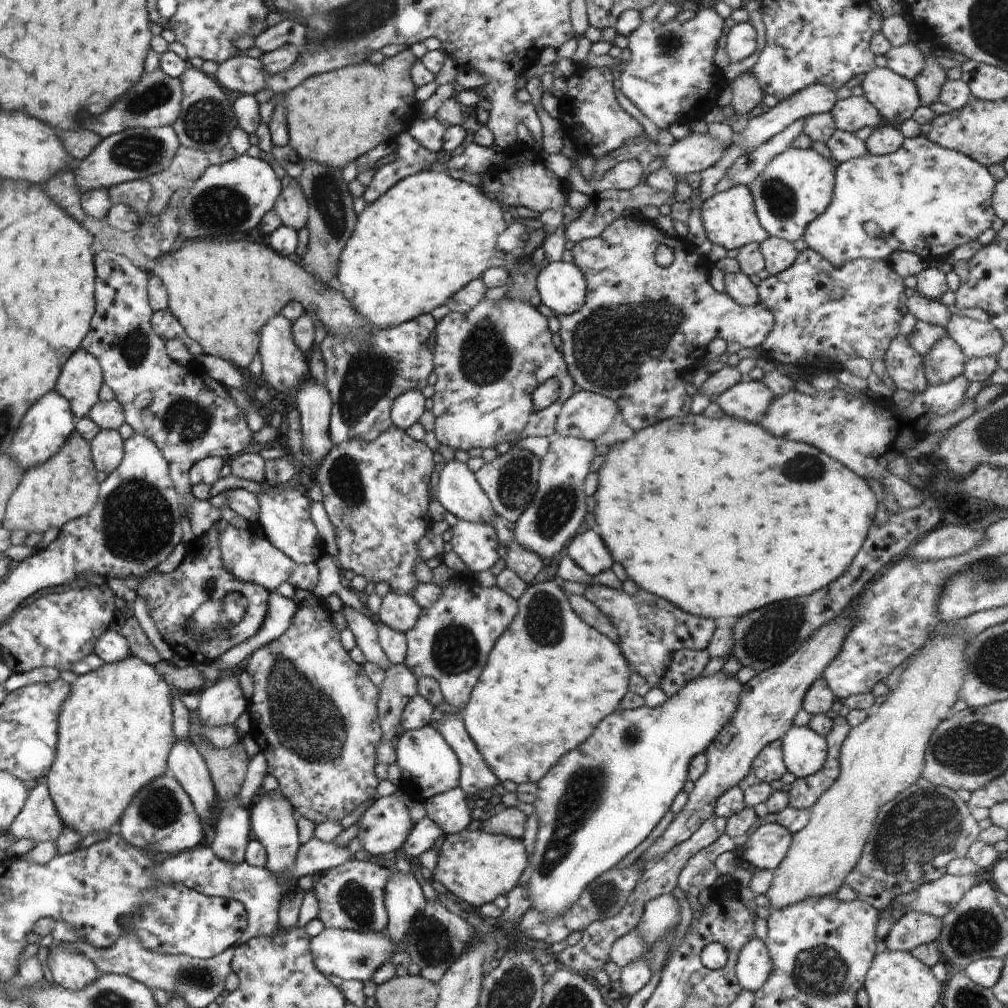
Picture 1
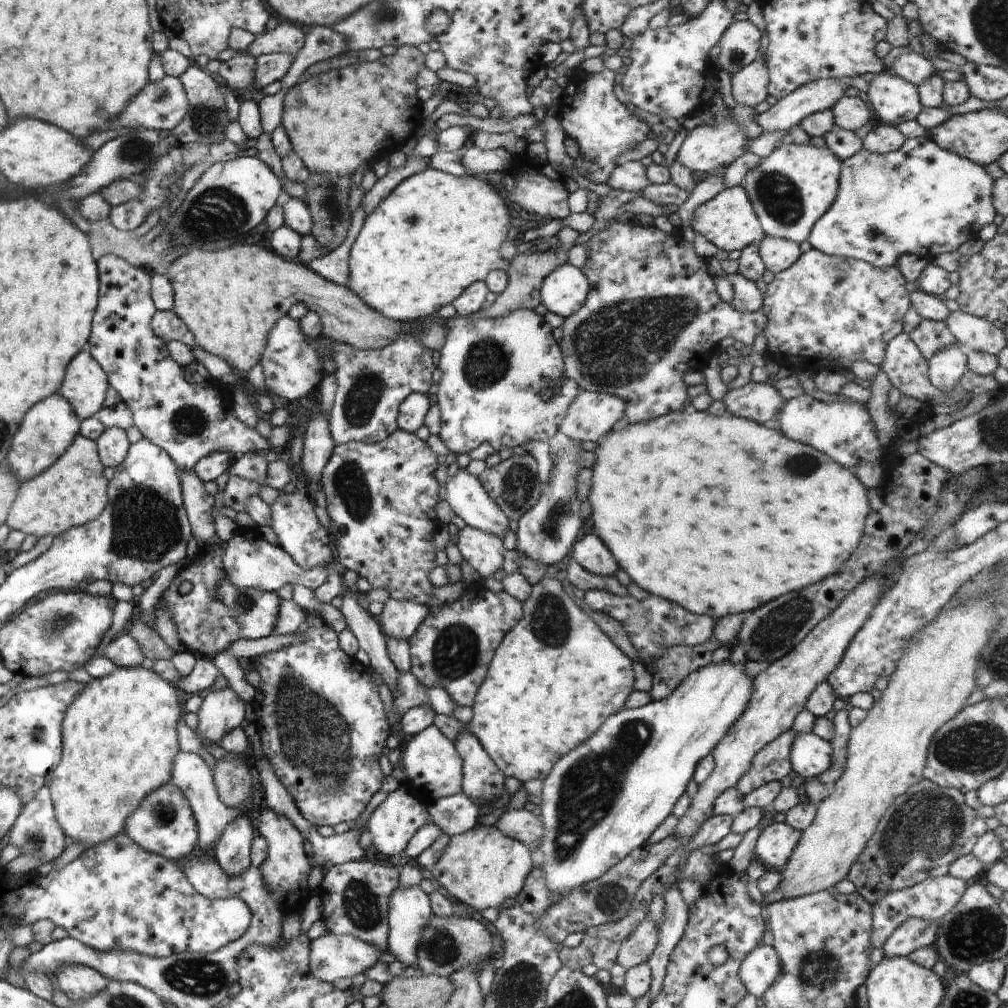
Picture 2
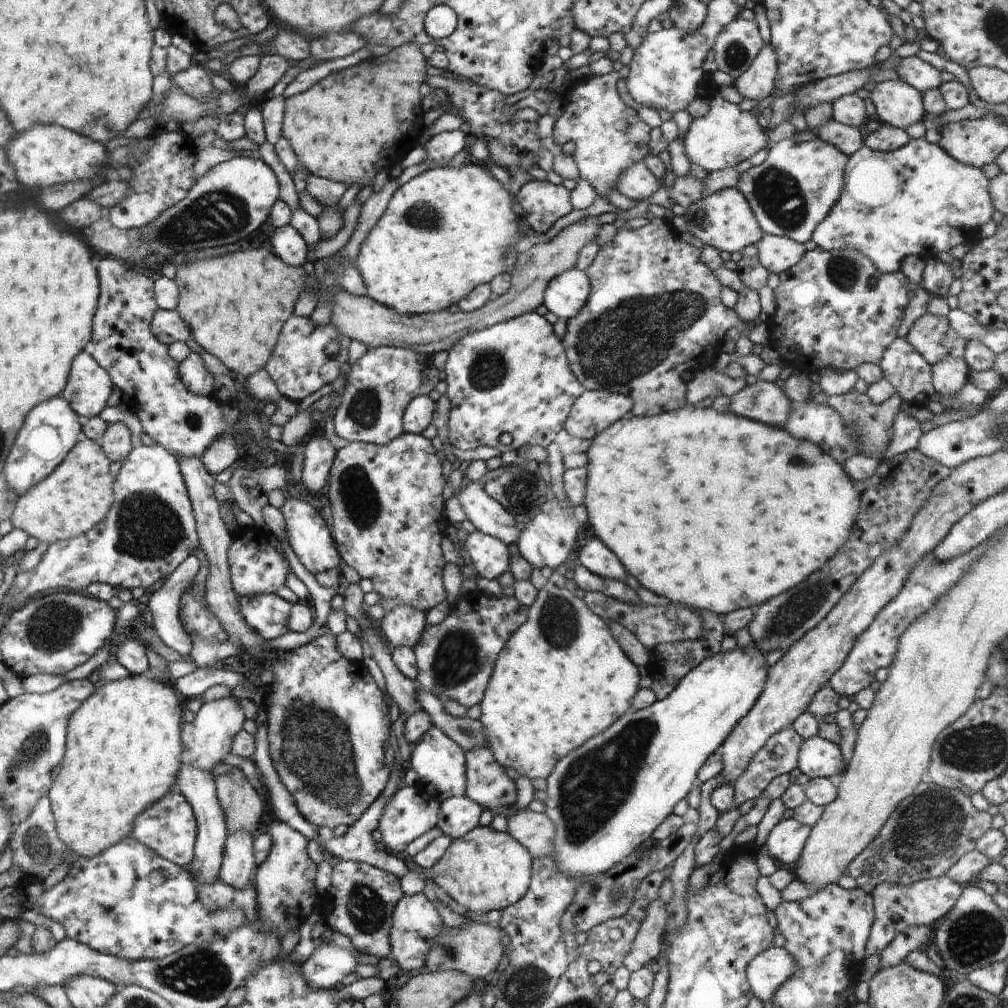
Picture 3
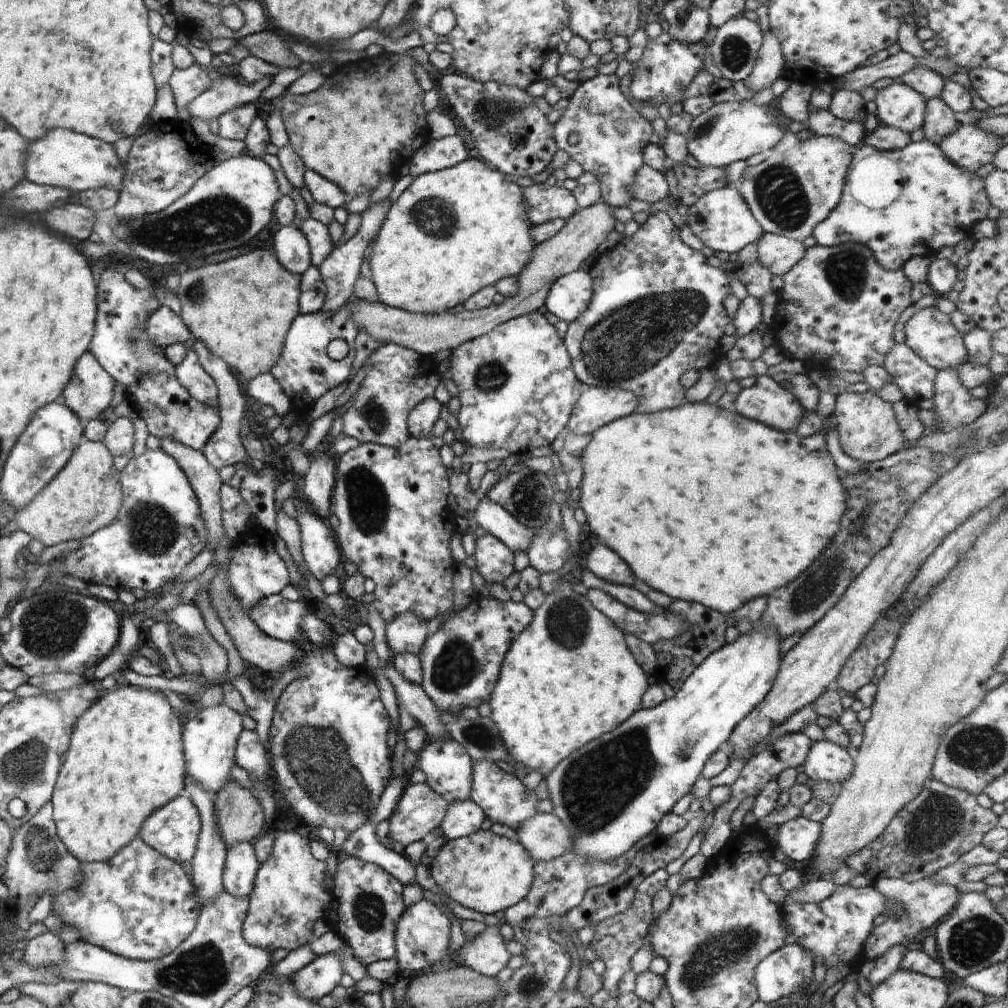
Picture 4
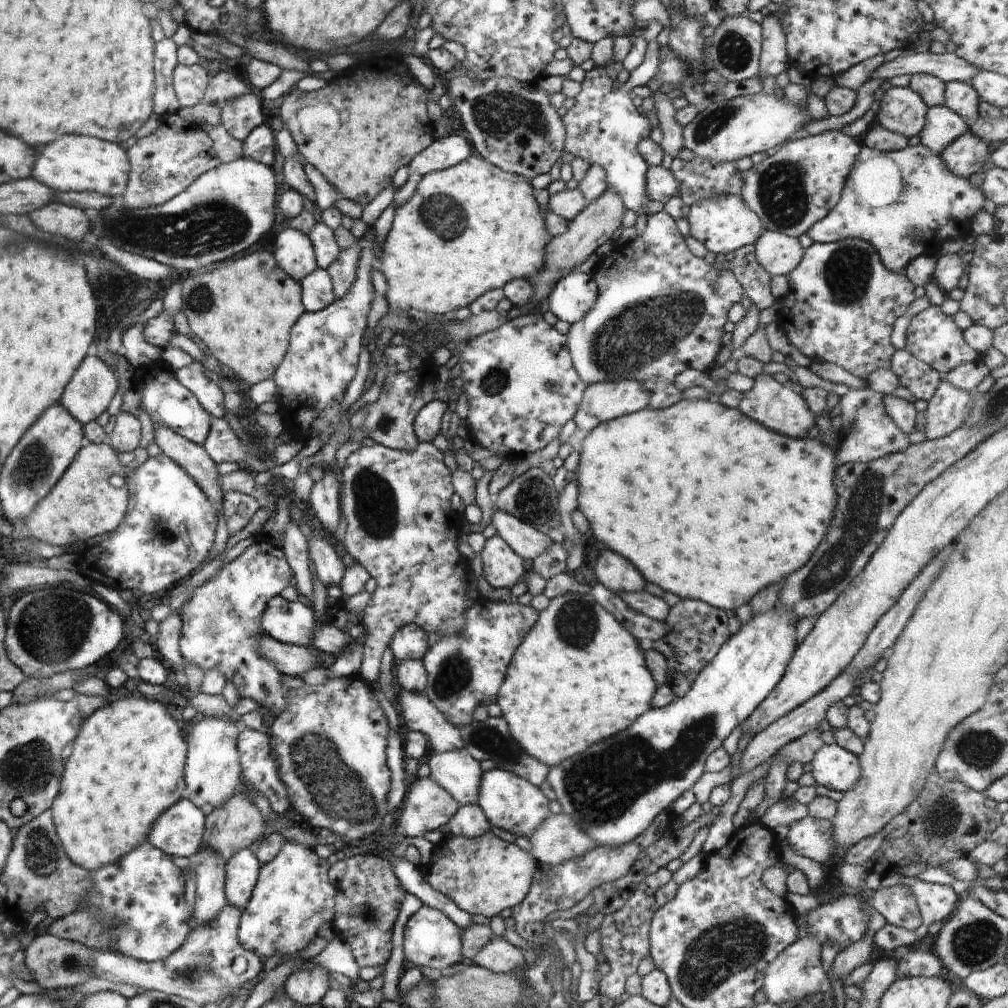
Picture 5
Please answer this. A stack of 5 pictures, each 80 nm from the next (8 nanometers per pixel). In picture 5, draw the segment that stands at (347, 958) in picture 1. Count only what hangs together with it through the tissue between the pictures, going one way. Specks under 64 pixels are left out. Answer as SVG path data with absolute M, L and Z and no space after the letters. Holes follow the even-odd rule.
M322 967L313 970L296 970L284 981L282 992L298 1005L314 1006L328 992L331 973Z

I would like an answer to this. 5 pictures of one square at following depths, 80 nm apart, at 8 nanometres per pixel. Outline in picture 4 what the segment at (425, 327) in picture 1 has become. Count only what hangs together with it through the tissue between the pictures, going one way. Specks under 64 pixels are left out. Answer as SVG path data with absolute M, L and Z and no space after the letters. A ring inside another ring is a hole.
M396 343L381 345L372 354L374 365L365 377L358 392L353 396L354 404L344 413L344 432L361 443L376 443L385 447L397 447L411 436L408 417L412 409L424 399L434 397L434 390L441 380L437 362L432 355L423 355Z

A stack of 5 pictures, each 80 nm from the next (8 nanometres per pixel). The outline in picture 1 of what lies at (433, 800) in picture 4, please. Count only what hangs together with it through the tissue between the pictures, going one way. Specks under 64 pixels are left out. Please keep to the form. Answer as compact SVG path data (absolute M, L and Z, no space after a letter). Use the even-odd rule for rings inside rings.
M399 786L393 794L376 798L375 802L363 812L360 816L360 831L357 835L362 842L362 850L378 856L382 854L392 856L402 848L415 825L404 803L404 798L409 797L409 793L404 786Z

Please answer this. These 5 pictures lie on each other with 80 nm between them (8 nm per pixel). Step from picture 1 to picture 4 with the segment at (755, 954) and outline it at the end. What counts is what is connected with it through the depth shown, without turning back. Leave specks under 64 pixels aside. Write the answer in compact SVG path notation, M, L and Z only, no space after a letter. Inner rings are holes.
M802 945L780 947L763 958L755 967L755 983L759 1000L766 1004L790 997L812 984L815 958Z

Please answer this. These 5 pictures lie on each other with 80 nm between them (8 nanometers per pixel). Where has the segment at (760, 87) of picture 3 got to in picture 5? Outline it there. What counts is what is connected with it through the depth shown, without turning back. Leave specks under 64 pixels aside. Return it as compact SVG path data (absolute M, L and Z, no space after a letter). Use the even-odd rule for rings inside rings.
M774 14L766 15L761 23L763 43L760 55L759 69L757 75L760 78L766 76L778 76L787 70L789 58L786 50L785 30L778 17Z

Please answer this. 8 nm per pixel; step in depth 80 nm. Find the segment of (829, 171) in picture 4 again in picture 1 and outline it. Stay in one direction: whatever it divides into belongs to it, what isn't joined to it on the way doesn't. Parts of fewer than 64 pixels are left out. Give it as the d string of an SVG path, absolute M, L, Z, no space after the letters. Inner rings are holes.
M790 147L770 160L748 186L753 196L756 216L770 237L793 243L803 238L808 224L820 216L832 200L836 169L832 159L821 156L812 147Z

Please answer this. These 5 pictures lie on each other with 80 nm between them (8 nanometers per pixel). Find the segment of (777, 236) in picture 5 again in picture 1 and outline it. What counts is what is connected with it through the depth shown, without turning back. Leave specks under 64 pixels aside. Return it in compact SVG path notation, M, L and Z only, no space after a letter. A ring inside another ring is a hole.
M766 237L759 247L763 254L765 269L771 275L778 274L794 264L799 253L793 242L778 237Z

